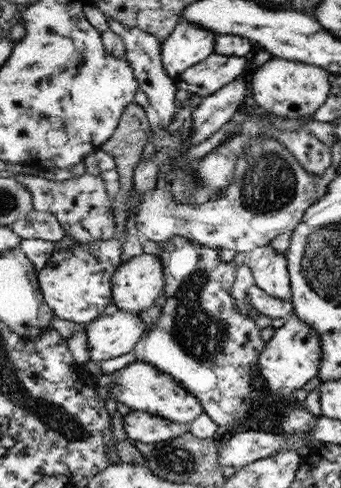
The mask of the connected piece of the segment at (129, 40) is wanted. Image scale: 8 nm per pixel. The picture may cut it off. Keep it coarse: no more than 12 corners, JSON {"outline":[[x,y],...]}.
{"outline":[[107,18],[121,36],[138,88],[162,126],[180,106],[161,61],[162,41]]}

